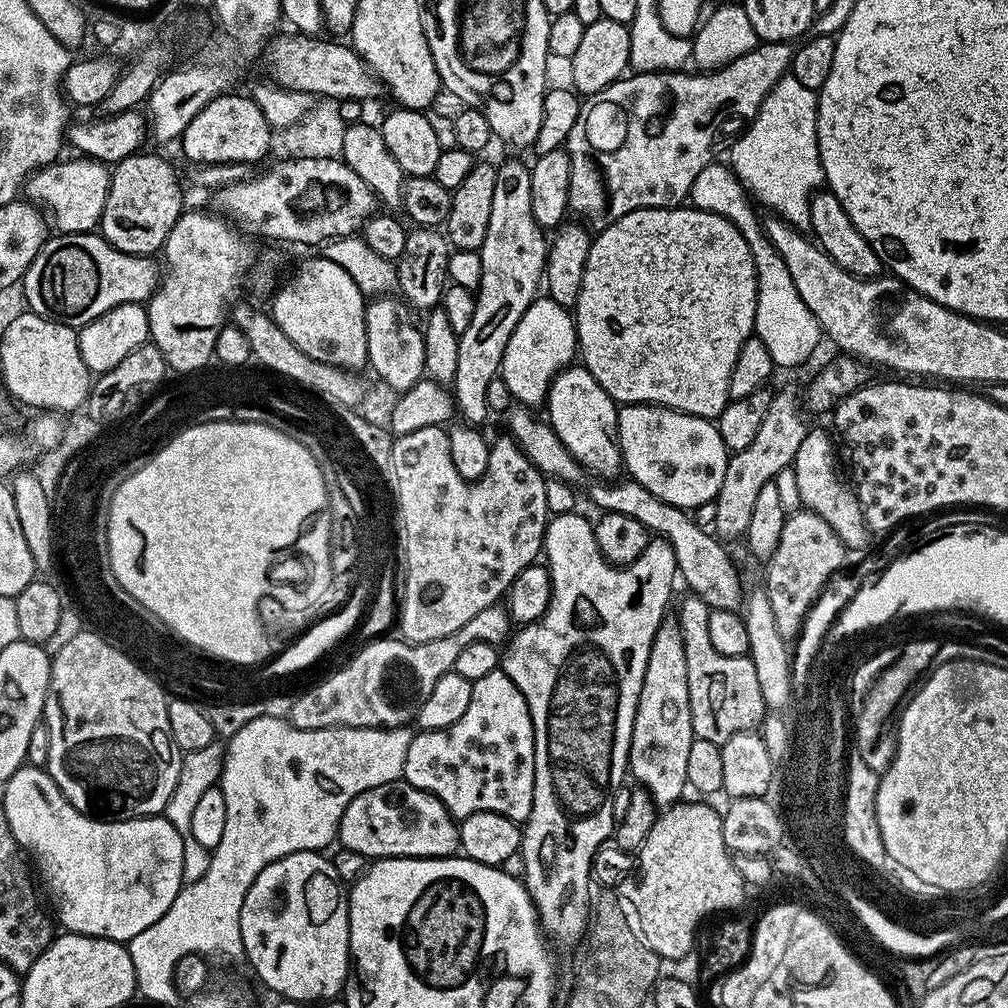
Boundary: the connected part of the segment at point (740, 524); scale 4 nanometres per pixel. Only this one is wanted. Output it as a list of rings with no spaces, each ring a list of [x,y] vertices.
[[[777,391],[770,402],[770,410],[766,410],[766,418],[762,418],[762,426],[758,426],[754,442],[750,442],[750,446],[742,451],[729,455],[726,478],[722,478],[722,490],[718,490],[715,498],[717,520],[714,528],[721,537],[743,537],[747,533],[758,490],[762,490],[766,482],[775,480],[778,470],[789,467],[795,461],[798,446],[802,446],[802,438],[809,430],[809,425],[804,425],[804,412],[800,409],[799,398],[792,392]]]

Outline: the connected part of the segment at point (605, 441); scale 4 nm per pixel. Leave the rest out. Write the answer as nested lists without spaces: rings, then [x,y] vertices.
[[[572,364],[561,370],[548,387],[547,406],[548,422],[553,432],[577,463],[588,464],[602,478],[615,477],[612,475],[621,471],[623,456],[615,436],[619,412],[617,403],[598,386],[586,367]]]

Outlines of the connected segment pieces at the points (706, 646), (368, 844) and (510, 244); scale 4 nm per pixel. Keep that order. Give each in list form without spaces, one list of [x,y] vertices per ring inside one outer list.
[[[688,594],[680,604],[678,627],[685,654],[688,675],[688,701],[692,707],[692,735],[697,740],[709,740],[722,745],[731,736],[755,729],[766,715],[762,690],[759,689],[754,662],[748,656],[718,654],[710,642],[706,601]]]
[[[400,782],[395,786],[371,788],[355,796],[340,819],[338,840],[345,849],[369,861],[390,860],[394,856],[426,860],[457,855],[460,829],[437,796]]]
[[[514,160],[496,168],[494,195],[486,235],[478,249],[482,278],[476,289],[476,302],[470,320],[458,337],[457,368],[452,395],[459,415],[465,423],[480,426],[490,402],[486,389],[497,377],[505,346],[520,318],[538,296],[547,264],[548,242],[531,210],[531,169]]]

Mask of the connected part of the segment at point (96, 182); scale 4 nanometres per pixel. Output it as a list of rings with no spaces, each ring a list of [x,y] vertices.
[[[64,158],[59,162],[48,164],[41,170],[33,172],[26,181],[26,192],[29,192],[27,195],[39,201],[48,212],[52,211],[51,223],[54,228],[56,223],[55,231],[60,234],[93,231],[99,225],[103,217],[103,208],[106,206],[109,169],[94,159],[78,159],[80,160]]]

